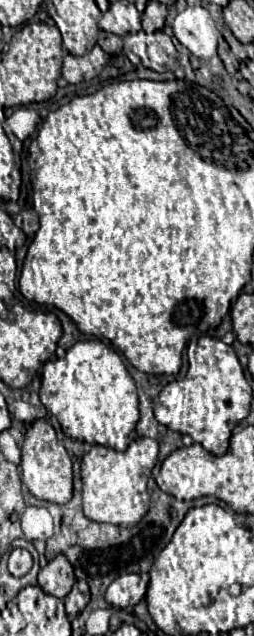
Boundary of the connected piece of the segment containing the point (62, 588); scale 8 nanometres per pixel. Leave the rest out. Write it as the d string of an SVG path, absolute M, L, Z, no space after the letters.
M57 554L47 566L39 572L39 586L45 594L51 594L55 598L65 598L75 584L73 568L69 560L63 554Z

